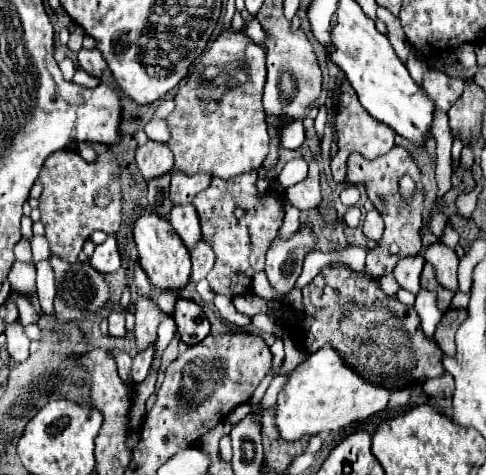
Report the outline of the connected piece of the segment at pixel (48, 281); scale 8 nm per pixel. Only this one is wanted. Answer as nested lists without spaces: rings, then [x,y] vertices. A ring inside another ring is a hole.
[[[38,269],[38,299],[40,299],[40,307],[46,315],[54,315],[54,307],[52,307],[52,301],[54,301],[54,295],[56,295],[56,287],[54,287],[54,271],[52,275],[40,275],[40,269]]]

